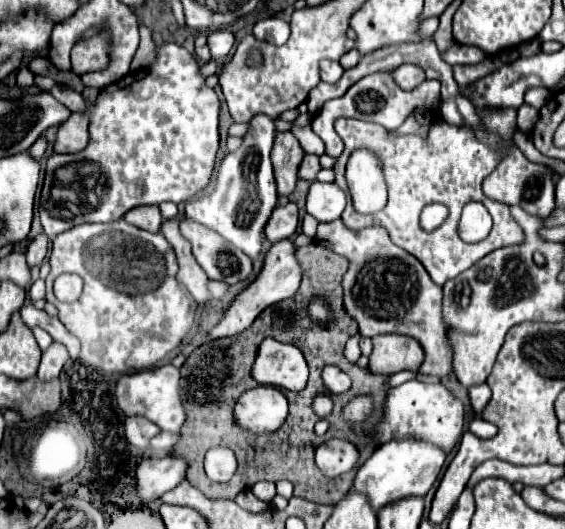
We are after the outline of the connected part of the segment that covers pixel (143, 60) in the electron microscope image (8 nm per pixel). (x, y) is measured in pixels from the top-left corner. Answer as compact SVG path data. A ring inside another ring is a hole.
M143 24L139 25L139 34L141 34L141 42L139 42L139 48L133 56L133 62L131 62L131 70L137 70L137 68L143 68L143 66L149 66L153 60L155 60L155 50L157 46L153 44L153 38L151 38L151 30Z

